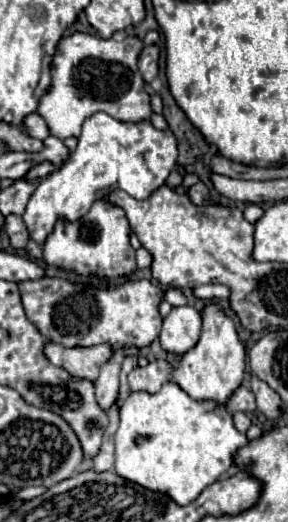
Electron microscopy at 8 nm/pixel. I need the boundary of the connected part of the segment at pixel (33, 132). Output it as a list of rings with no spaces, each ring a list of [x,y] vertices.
[[[34,113],[34,115],[30,115],[30,117],[24,119],[24,131],[26,131],[30,137],[40,139],[40,141],[44,141],[44,139],[50,135],[44,119],[42,119],[38,113]]]

